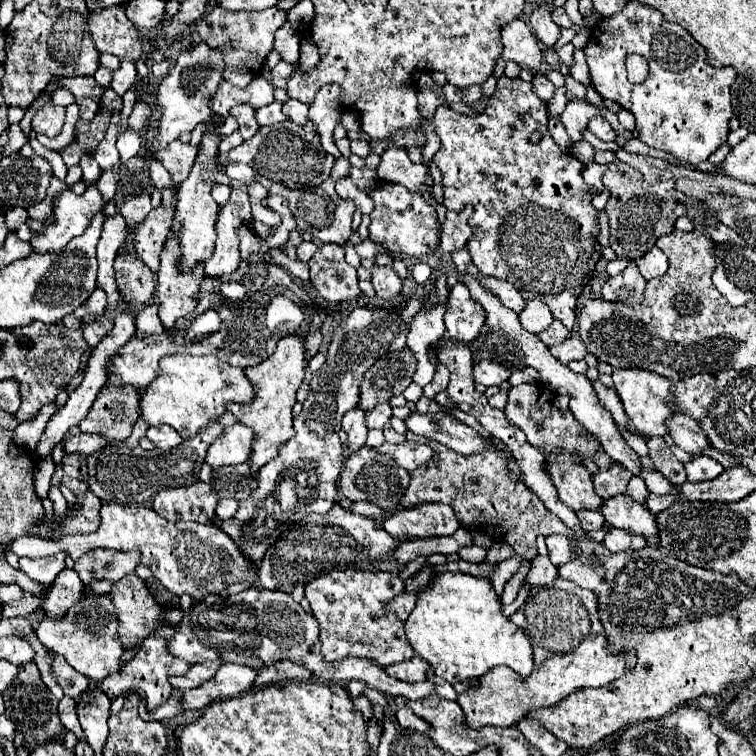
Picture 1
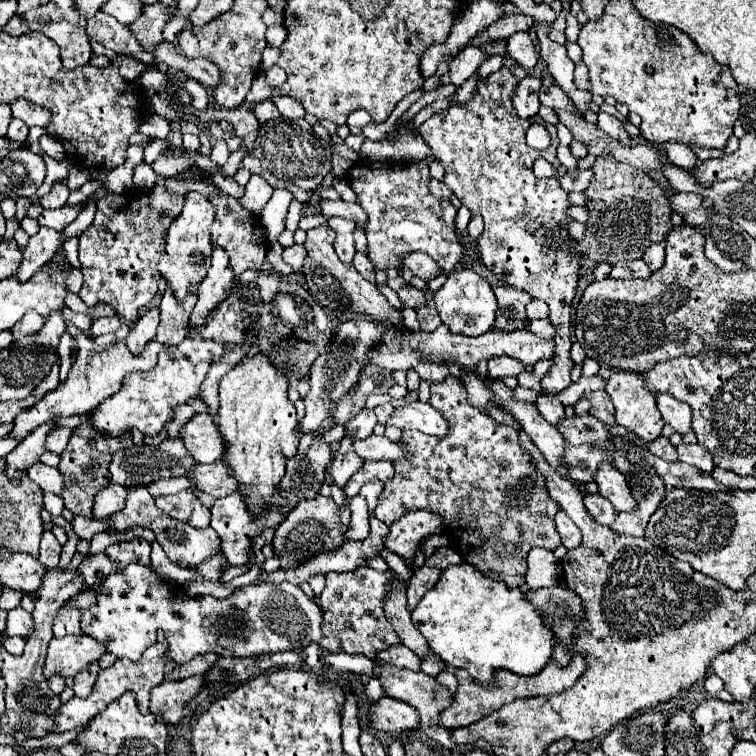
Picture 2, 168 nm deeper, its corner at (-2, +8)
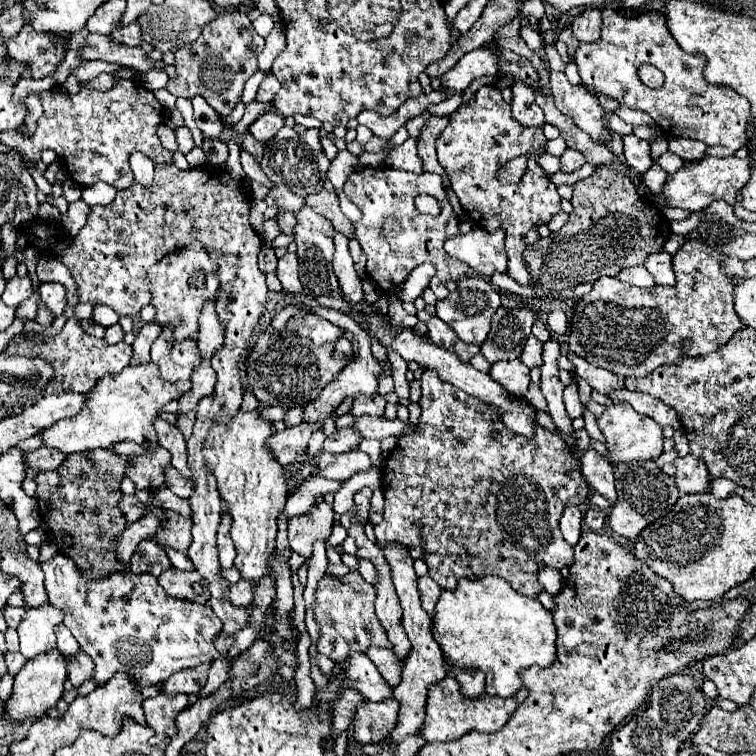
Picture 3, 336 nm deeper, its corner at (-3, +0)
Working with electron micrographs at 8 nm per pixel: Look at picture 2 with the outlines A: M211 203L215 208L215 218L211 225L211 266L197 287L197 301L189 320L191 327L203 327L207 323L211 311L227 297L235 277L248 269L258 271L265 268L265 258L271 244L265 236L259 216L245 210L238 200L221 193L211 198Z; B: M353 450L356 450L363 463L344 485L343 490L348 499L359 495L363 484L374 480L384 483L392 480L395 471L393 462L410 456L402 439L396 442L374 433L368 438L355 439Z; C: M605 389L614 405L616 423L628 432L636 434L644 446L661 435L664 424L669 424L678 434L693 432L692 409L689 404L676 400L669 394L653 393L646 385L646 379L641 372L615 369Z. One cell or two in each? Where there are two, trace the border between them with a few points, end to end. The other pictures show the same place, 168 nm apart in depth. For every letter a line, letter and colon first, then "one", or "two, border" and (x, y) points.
A: two, border (212, 243), (217, 244), (227, 254), (232, 273), (235, 276)
B: two, border (363, 461), (388, 459), (392, 463)
C: two, border (654, 393), (657, 409), (665, 423)

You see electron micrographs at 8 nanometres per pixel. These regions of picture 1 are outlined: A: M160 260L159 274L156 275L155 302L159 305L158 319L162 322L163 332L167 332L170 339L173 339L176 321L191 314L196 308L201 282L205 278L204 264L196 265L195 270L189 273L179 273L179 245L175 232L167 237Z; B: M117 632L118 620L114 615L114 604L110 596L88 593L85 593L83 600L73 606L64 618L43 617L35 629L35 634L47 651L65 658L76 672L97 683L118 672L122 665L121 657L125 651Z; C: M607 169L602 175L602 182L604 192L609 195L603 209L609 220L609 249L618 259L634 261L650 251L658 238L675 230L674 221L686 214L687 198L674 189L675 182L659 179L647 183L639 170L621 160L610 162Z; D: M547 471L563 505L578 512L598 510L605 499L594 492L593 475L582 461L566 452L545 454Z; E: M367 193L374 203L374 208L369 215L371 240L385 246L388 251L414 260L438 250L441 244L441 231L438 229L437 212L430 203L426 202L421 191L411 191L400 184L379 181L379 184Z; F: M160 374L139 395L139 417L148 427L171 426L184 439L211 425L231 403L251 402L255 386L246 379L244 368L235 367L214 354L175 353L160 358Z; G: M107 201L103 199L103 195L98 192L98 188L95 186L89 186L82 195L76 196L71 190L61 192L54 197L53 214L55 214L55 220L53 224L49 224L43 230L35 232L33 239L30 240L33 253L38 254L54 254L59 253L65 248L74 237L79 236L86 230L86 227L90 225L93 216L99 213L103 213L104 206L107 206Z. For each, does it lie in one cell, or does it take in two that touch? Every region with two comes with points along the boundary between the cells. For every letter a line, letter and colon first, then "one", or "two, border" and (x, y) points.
A: one
B: one
C: one
D: one
E: one
F: one
G: one

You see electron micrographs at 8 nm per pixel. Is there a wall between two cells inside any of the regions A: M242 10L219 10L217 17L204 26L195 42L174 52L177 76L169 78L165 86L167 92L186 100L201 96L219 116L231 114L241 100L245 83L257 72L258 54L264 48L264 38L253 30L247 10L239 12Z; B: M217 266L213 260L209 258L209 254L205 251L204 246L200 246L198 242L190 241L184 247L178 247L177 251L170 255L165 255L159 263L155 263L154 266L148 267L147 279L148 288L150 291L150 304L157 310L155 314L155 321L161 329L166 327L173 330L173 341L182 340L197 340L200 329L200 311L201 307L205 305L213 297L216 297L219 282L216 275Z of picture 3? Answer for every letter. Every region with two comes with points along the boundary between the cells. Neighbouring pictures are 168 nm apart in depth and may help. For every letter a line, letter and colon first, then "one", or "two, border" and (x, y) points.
A: one
B: one

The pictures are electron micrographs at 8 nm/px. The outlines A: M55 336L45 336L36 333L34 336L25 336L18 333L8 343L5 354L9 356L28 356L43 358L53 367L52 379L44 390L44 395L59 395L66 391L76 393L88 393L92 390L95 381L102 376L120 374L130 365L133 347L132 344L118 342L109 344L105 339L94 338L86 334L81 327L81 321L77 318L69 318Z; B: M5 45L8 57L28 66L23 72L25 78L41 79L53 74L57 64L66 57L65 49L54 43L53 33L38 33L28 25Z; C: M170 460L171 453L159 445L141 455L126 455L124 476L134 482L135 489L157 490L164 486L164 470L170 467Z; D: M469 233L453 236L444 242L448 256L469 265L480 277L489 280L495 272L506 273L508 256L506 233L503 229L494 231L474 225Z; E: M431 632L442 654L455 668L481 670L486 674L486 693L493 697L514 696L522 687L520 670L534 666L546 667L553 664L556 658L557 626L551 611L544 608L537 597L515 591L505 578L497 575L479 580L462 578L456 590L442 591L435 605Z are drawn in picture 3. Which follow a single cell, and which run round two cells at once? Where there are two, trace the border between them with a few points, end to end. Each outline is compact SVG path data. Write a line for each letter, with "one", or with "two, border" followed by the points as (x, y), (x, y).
A: one
B: one
C: one
D: one
E: one

